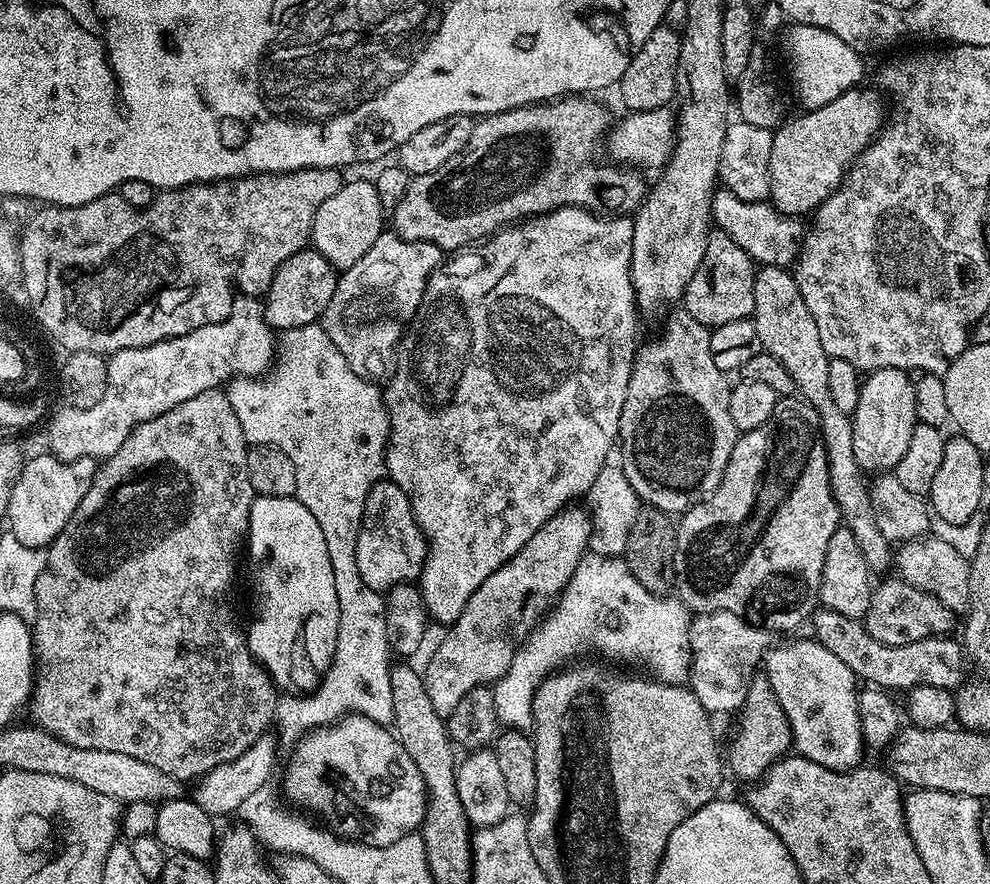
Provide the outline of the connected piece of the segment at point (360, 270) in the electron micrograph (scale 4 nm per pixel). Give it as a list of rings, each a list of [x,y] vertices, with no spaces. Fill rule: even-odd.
[[[385,230],[354,266],[339,273],[334,298],[326,306],[322,323],[355,372],[369,378],[389,375],[406,326],[419,313],[426,282],[440,263],[442,250],[438,246],[407,240]]]

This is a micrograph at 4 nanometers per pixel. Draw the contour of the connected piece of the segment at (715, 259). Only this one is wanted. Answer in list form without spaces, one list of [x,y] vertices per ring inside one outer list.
[[[713,231],[706,242],[706,254],[694,276],[686,286],[682,297],[683,311],[689,312],[699,324],[711,330],[726,326],[726,322],[738,322],[751,317],[754,306],[754,278],[757,265],[725,232]]]

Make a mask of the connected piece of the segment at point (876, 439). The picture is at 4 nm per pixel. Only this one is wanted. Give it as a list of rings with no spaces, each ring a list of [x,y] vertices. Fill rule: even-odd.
[[[880,368],[863,377],[856,409],[851,412],[854,458],[865,474],[888,474],[902,462],[910,434],[918,423],[914,410],[913,377],[902,368]]]

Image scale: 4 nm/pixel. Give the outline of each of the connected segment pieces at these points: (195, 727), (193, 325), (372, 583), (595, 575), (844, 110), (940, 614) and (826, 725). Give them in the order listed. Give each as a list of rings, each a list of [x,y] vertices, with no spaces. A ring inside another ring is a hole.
[[[211,388],[186,402],[182,402],[178,406],[174,406],[170,410],[166,410],[166,414],[158,414],[158,418],[150,418],[146,422],[142,422],[137,428],[133,428],[132,433],[122,442],[122,446],[118,446],[116,453],[107,457],[97,467],[94,482],[90,486],[90,490],[86,490],[86,498],[82,498],[82,502],[78,502],[78,510],[74,510],[74,518],[70,518],[70,522],[66,522],[62,534],[58,534],[58,538],[48,545],[46,549],[48,561],[36,583],[36,618],[32,628],[32,647],[35,660],[34,683],[32,686],[32,698],[26,705],[27,711],[29,713],[32,711],[31,723],[35,727],[44,728],[51,736],[57,736],[62,742],[66,742],[70,746],[78,746],[82,750],[110,750],[118,754],[130,754],[130,758],[138,758],[150,766],[170,774],[175,780],[181,782],[203,778],[218,766],[222,766],[231,760],[236,760],[250,746],[254,746],[254,742],[259,736],[263,736],[269,731],[270,725],[274,720],[278,689],[272,683],[272,678],[268,675],[266,669],[258,663],[252,651],[248,649],[248,637],[245,629],[236,625],[236,616],[232,613],[231,602],[228,601],[228,595],[232,592],[232,583],[236,580],[236,559],[242,556],[242,549],[246,544],[248,523],[250,522],[250,506],[254,499],[250,474],[248,473],[249,447],[248,441],[245,440],[242,434],[242,426],[238,426],[238,414],[234,414],[234,406],[230,406],[227,391],[220,388]]]
[[[303,168],[297,172],[258,172],[251,176],[242,176],[235,180],[218,180],[210,184],[189,184],[187,188],[169,188],[161,191],[153,200],[148,208],[138,209],[130,206],[130,202],[126,202],[120,197],[119,191],[113,190],[107,192],[105,196],[94,198],[94,202],[86,202],[82,206],[74,206],[73,208],[57,208],[55,206],[37,207],[37,212],[28,220],[24,232],[19,233],[18,243],[20,245],[20,274],[19,279],[24,280],[22,291],[26,297],[27,303],[30,305],[30,312],[36,315],[36,320],[64,347],[65,353],[77,352],[78,350],[90,350],[101,354],[111,354],[121,352],[127,348],[145,348],[151,344],[157,344],[163,340],[169,340],[175,336],[185,336],[187,332],[198,330],[207,324],[217,324],[222,322],[229,314],[232,313],[232,303],[236,301],[238,293],[253,298],[259,297],[261,294],[267,293],[268,287],[272,284],[272,279],[277,270],[282,266],[282,262],[286,262],[286,258],[290,258],[294,254],[305,251],[306,245],[309,243],[312,234],[312,223],[314,222],[314,214],[318,214],[318,206],[322,206],[322,202],[326,202],[326,198],[330,198],[333,194],[338,194],[338,190],[342,190],[342,186],[346,182],[345,173],[339,168]]]
[[[392,479],[379,480],[370,490],[364,507],[364,522],[358,530],[357,562],[361,581],[366,582],[370,590],[381,594],[387,593],[388,589],[399,584],[410,584],[420,579],[420,571],[428,557],[428,543],[424,541],[422,530],[412,513],[412,507],[408,496]]]
[[[595,554],[585,555],[580,561],[580,565],[574,570],[574,574],[570,578],[570,582],[565,586],[563,592],[560,593],[554,607],[541,619],[540,623],[535,625],[528,633],[528,639],[521,643],[514,654],[514,662],[510,662],[510,670],[506,670],[506,674],[495,681],[492,693],[494,694],[494,706],[496,707],[496,718],[501,725],[508,726],[513,722],[515,727],[521,730],[532,728],[532,703],[534,702],[534,694],[536,688],[546,677],[551,676],[553,672],[565,667],[566,662],[571,656],[580,656],[583,652],[601,652],[604,656],[613,656],[616,660],[637,660],[640,664],[645,664],[649,668],[651,675],[657,680],[662,680],[666,684],[682,684],[689,683],[689,672],[691,670],[691,642],[690,628],[693,619],[693,613],[687,604],[679,598],[673,598],[668,594],[657,594],[646,590],[646,586],[642,586],[642,582],[638,578],[634,578],[634,574],[630,570],[630,566],[620,556],[597,556]]]
[[[863,88],[843,92],[821,108],[801,111],[801,116],[785,119],[772,132],[768,195],[772,207],[783,216],[804,218],[815,213],[816,207],[843,182],[856,157],[880,135],[886,120],[881,93]]]
[[[893,578],[873,587],[863,624],[878,641],[890,646],[906,646],[907,643],[918,642],[920,639],[947,637],[956,620],[957,617],[938,598],[918,590],[902,579]]]
[[[816,638],[810,640],[792,640],[789,644],[777,643],[765,653],[762,672],[768,675],[768,684],[772,687],[774,697],[783,719],[792,727],[792,740],[796,743],[795,751],[805,756],[818,766],[826,766],[835,772],[848,772],[861,763],[866,753],[864,735],[860,725],[860,697],[858,679],[837,655],[832,654]]]

